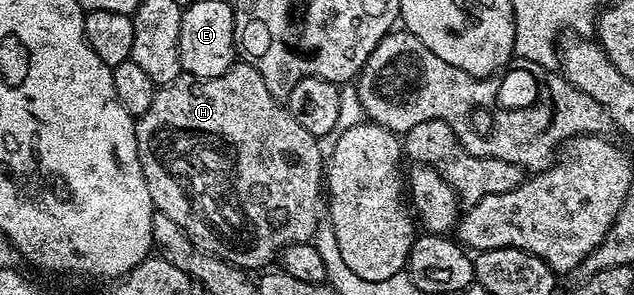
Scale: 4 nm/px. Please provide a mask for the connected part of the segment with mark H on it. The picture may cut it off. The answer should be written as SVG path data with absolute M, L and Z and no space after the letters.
M237 61L227 69L227 73L219 77L196 79L193 75L182 74L181 78L174 83L158 86L155 97L151 101L151 109L147 109L147 113L143 113L136 120L136 125L139 165L143 169L143 177L147 181L153 206L167 217L171 217L171 221L175 221L175 225L179 225L179 229L185 231L185 236L198 249L207 251L211 255L218 255L219 258L242 269L250 269L249 267L265 269L272 264L269 262L272 259L274 262L286 247L312 240L319 216L323 211L323 170L326 168L327 159L319 153L316 144L318 136L307 133L307 129L303 129L303 125L295 121L288 106L282 105L273 96L271 89L267 89L267 81L259 77L259 69L244 61Z

